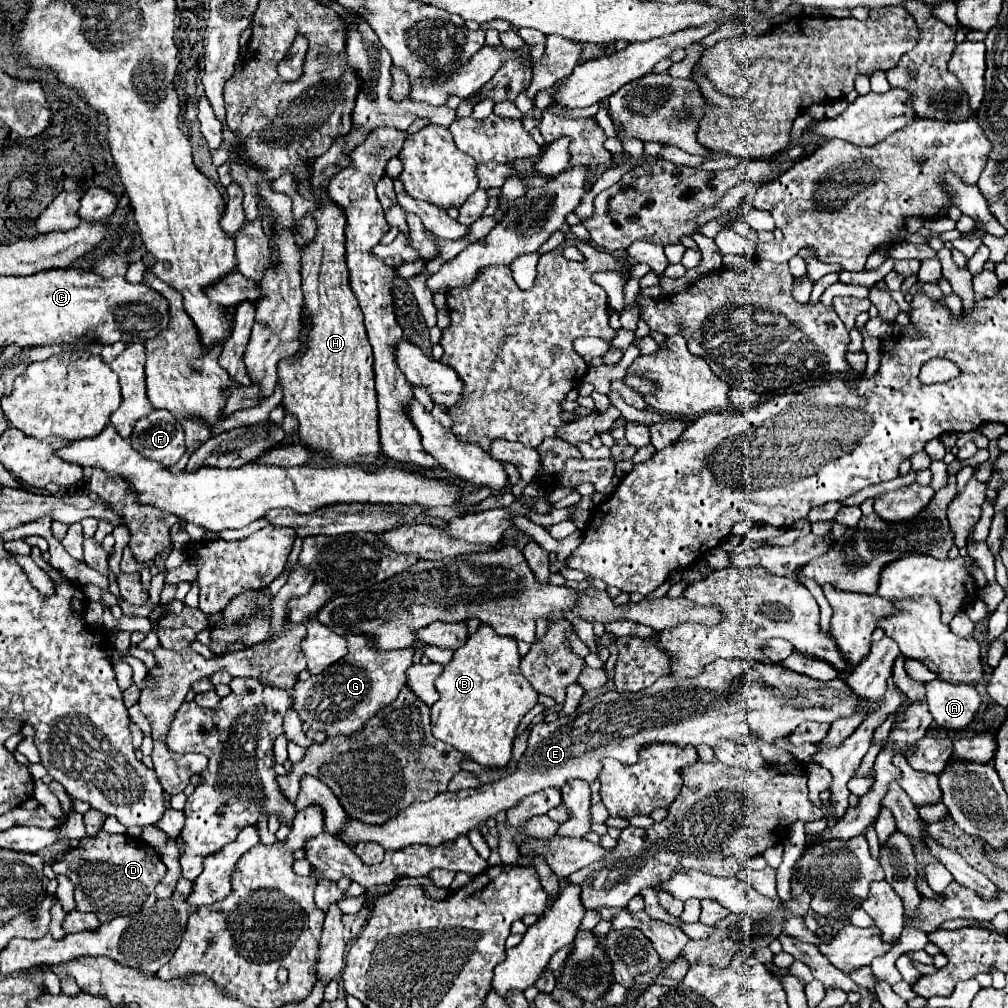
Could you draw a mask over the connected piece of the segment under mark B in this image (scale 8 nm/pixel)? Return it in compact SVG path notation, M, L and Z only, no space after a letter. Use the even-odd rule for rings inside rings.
M480 623L478 631L472 633L466 643L454 651L450 663L444 665L440 677L436 679L436 691L440 699L430 707L432 735L454 749L468 753L476 763L484 767L504 767L510 761L512 741L520 719L538 703L538 693L528 683L520 671L520 653L514 637L498 635L490 625Z

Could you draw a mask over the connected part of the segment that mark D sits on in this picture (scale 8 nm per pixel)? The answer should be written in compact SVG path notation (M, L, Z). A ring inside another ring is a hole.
M100 831L96 837L82 837L80 847L68 849L52 869L74 883L76 909L96 913L102 923L112 921L118 915L138 913L150 907L156 901L154 887L166 873L166 865L156 849L130 839L128 835L112 835L106 831Z

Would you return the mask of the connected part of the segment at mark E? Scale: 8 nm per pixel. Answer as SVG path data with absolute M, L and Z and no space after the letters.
M718 659L706 665L698 677L680 679L668 673L652 687L638 693L608 691L582 701L568 717L534 725L528 737L528 749L512 775L458 793L438 793L426 803L412 803L408 809L400 811L396 819L384 825L350 821L340 837L348 845L376 841L384 849L404 849L414 843L442 845L444 841L466 835L478 827L480 821L488 821L516 807L532 793L540 793L548 787L562 789L572 779L594 783L602 771L604 757L634 765L640 757L640 749L652 743L670 743L676 747L692 745L696 749L708 745L714 749L720 739L728 739L738 745L758 745L758 741L772 745L776 739L792 735L804 721L834 723L840 717L850 717L860 711L868 717L882 703L884 699L864 701L842 677L818 681L780 665L754 663L748 659Z

